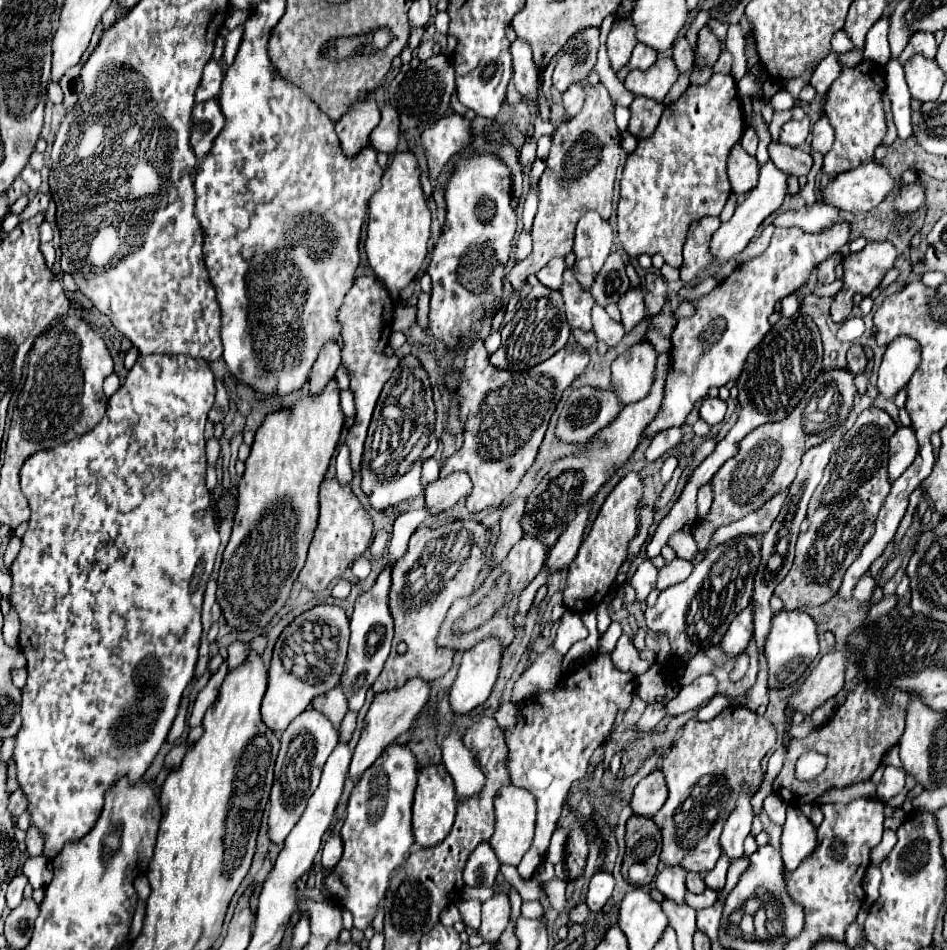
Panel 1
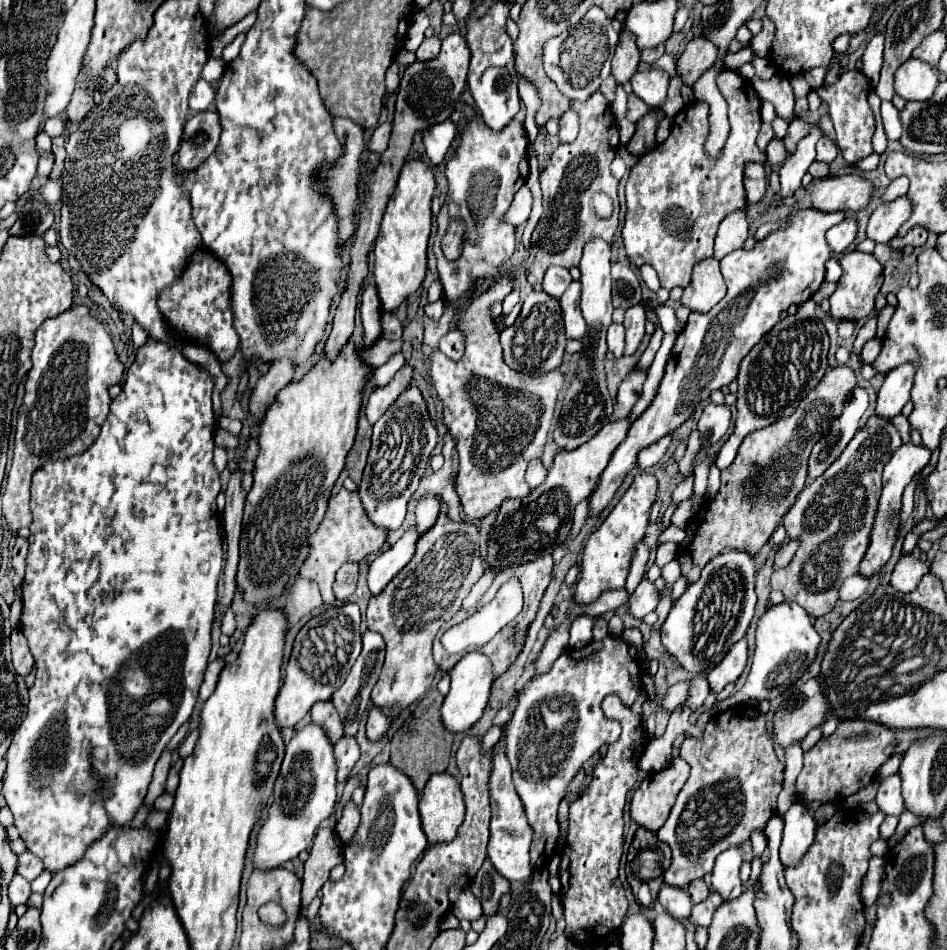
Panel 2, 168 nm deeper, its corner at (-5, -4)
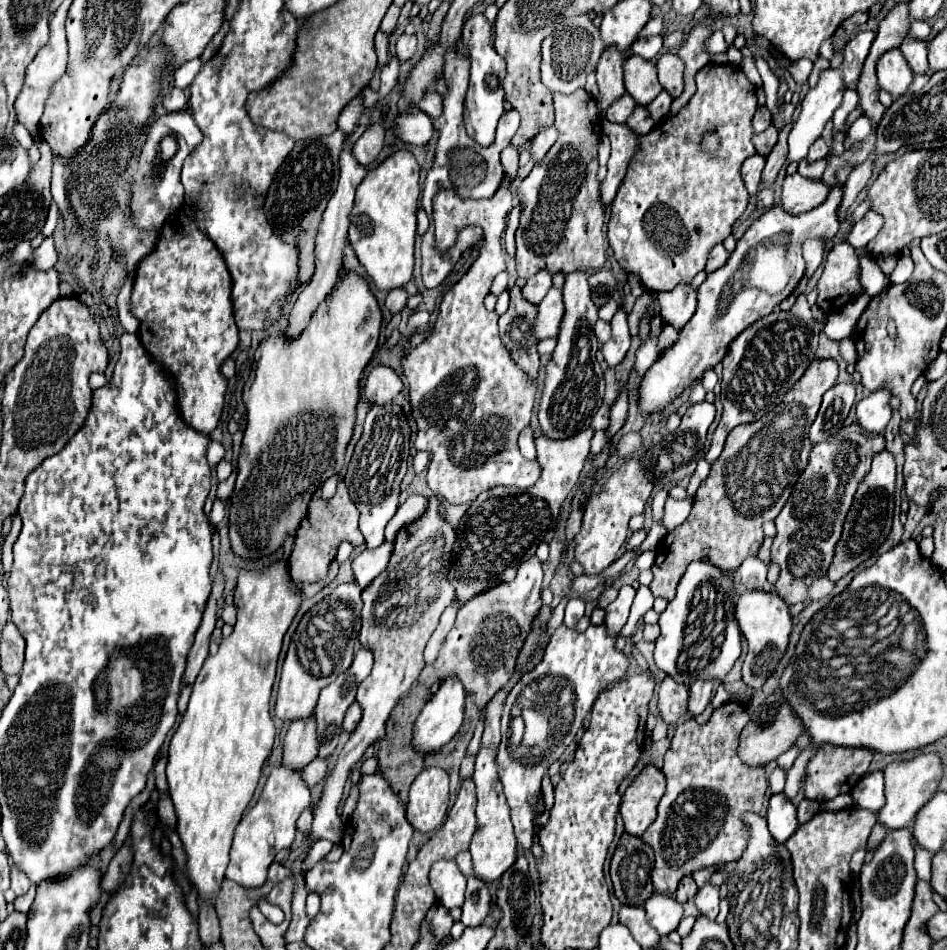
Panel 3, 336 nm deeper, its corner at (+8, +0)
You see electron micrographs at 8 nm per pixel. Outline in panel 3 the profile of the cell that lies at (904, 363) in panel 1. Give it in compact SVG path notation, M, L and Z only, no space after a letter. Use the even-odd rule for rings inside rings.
M877 389L857 403L857 423L867 433L881 435L885 431L891 419L889 399L891 399L891 393L887 389Z

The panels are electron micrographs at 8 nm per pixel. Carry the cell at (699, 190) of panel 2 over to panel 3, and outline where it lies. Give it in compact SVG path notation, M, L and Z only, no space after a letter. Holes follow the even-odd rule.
M709 63L705 65L699 73L697 73L697 93L693 95L693 99L689 101L689 105L675 117L675 119L669 119L669 121L661 121L649 135L645 137L639 137L639 149L637 153L631 157L629 161L629 169L627 169L627 175L617 191L617 197L611 205L611 217L609 217L609 225L607 225L607 237L609 237L609 247L613 249L613 255L617 259L617 263L621 265L623 271L627 273L635 273L639 279L641 279L641 285L645 287L645 291L649 293L661 293L661 291L673 291L679 283L689 283L699 271L703 271L705 263L707 263L707 255L709 251L717 245L717 243L723 243L729 235L731 235L731 227L733 223L743 215L745 207L747 207L747 201L749 201L749 193L745 189L745 183L741 179L741 165L743 161L749 157L749 155L755 155L755 147L751 143L751 137L753 137L753 125L751 125L751 119L757 111L757 93L755 93L755 85L747 79L747 75L741 71L741 67L737 65L715 65L715 63ZM705 131L715 131L719 135L719 149L717 153L711 157L707 155L705 151L701 151L701 139L705 135Z

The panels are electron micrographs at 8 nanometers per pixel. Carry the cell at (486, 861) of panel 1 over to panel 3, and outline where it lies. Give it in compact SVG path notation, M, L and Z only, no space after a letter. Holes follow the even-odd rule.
M469 877L465 903L463 903L461 909L463 909L461 923L465 927L477 927L477 925L483 923L483 919L491 911L491 895L489 895L487 885L481 879Z

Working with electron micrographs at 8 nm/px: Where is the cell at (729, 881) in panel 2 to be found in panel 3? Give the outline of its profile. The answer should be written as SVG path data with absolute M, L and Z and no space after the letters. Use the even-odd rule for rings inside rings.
M707 883L697 891L695 905L699 909L699 915L705 915L707 919L715 919L719 913L719 889Z

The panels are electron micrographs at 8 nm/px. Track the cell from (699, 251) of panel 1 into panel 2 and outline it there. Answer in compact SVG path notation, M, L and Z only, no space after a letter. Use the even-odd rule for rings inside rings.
M702 259L692 269L692 281L684 289L682 303L692 311L710 311L726 295L726 285L716 259Z

